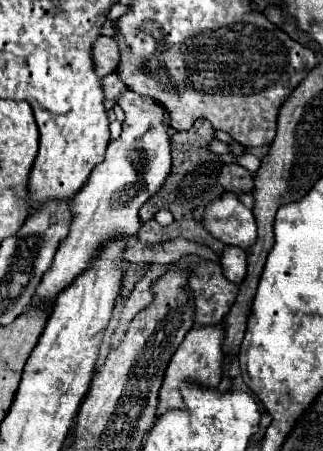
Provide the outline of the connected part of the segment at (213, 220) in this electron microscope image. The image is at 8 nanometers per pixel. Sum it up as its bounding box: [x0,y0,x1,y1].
[203,193,257,247]

